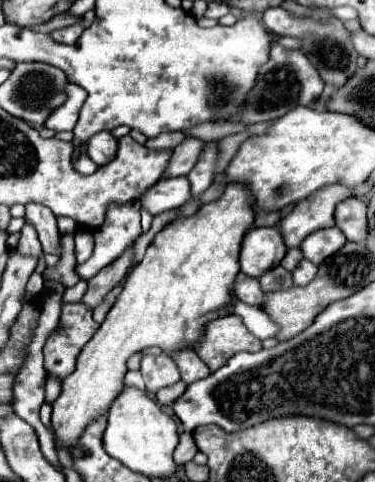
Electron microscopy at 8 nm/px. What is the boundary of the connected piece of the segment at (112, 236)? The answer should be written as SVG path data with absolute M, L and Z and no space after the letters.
M112 204L108 208L106 222L94 230L94 254L84 264L76 264L76 274L82 280L90 280L104 266L122 256L122 252L134 244L140 232L140 204Z

